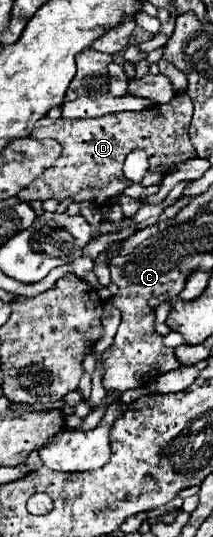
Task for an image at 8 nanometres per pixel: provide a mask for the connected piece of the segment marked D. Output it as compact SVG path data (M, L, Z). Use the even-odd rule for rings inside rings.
M183 92L183 94L175 94L173 100L169 100L167 104L157 104L141 112L115 112L115 114L105 114L101 118L85 118L85 120L65 120L65 118L41 120L33 128L31 136L55 138L63 146L63 152L55 162L55 166L47 168L17 196L25 202L47 200L47 198L61 200L69 196L75 202L89 200L95 206L103 206L107 204L109 198L131 186L131 180L123 176L123 160L135 148L143 148L149 154L151 168L141 180L141 184L153 186L163 178L163 172L169 172L177 164L197 156L187 132L191 114L193 114L193 102Z

